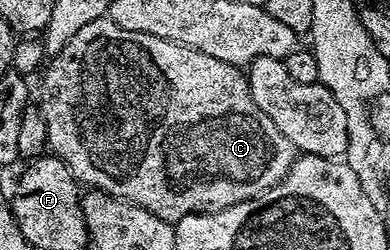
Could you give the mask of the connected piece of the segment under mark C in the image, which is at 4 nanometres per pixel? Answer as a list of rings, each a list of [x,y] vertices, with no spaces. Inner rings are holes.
[[[104,17],[73,33],[65,49],[60,51],[57,57],[52,58],[50,63],[51,75],[43,79],[47,100],[41,103],[41,110],[47,122],[48,148],[58,159],[65,161],[73,177],[84,188],[104,191],[113,197],[129,201],[172,225],[186,215],[199,215],[203,211],[220,211],[229,205],[256,199],[257,196],[265,194],[269,188],[276,187],[287,176],[296,161],[297,152],[289,137],[285,137],[285,133],[281,133],[281,129],[277,129],[277,125],[273,125],[273,121],[269,121],[269,117],[261,113],[261,109],[257,109],[257,101],[253,101],[246,74],[232,63],[217,61],[217,57],[209,57],[209,53],[201,53],[192,47],[165,41],[149,33],[121,29],[121,25],[114,23],[110,17]]]

